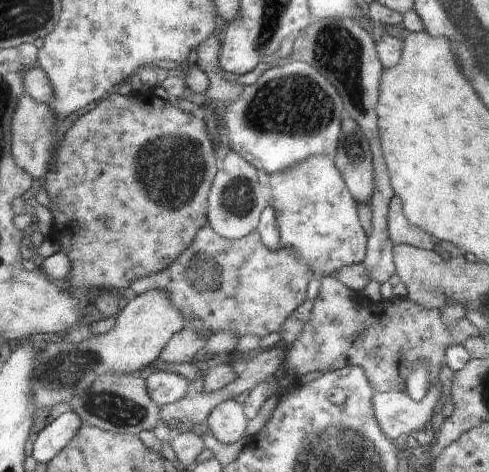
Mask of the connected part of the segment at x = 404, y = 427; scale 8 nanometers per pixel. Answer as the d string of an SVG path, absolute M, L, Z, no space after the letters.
M434 380L420 402L412 400L407 392L376 393L375 416L383 432L396 440L402 434L414 434L430 423L434 408L441 399L441 387L440 380Z

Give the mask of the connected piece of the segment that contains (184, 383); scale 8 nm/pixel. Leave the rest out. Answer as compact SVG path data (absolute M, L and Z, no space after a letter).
M156 370L147 378L152 398L163 407L180 402L192 389L191 381L180 374Z

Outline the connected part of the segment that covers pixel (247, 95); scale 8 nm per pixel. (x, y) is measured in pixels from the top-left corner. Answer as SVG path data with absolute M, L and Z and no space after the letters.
M306 62L268 68L255 83L245 86L236 104L226 109L226 147L240 152L240 156L270 175L287 171L312 156L334 156L338 138L342 138L343 99L335 85Z

